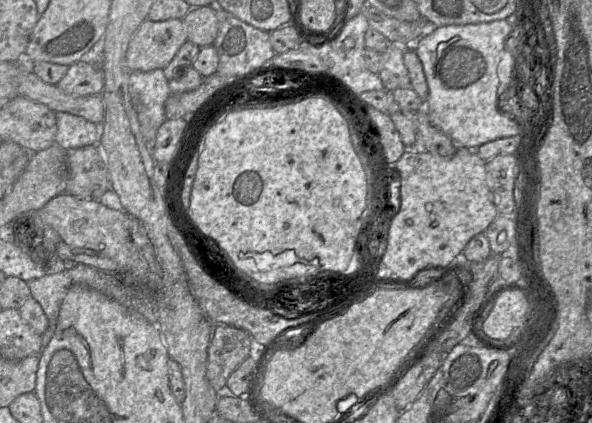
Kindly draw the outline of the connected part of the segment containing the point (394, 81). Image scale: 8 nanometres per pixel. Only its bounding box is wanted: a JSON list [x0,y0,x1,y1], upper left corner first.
[379,42,411,92]

